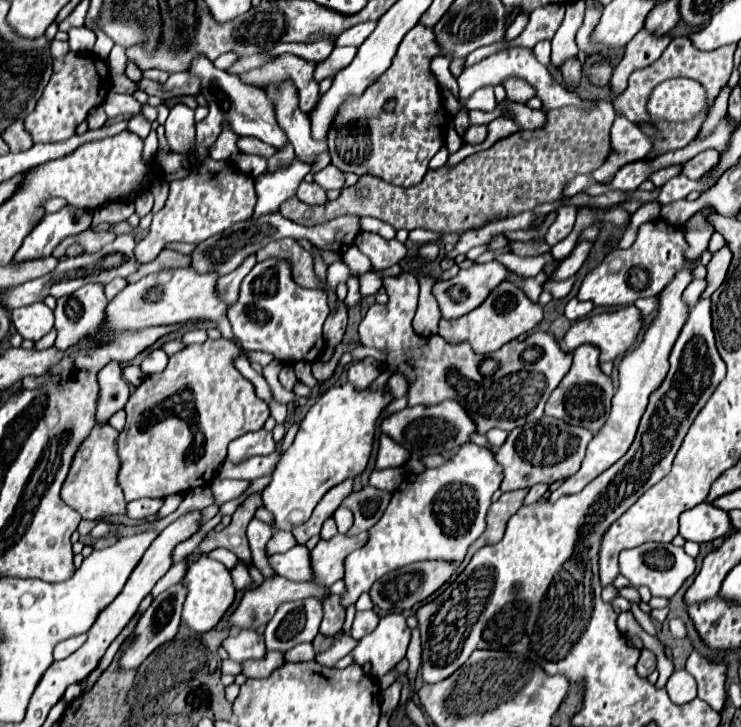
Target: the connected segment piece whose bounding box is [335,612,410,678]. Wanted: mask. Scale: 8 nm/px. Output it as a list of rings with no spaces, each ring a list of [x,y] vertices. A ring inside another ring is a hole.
[[[390,612],[386,616],[380,618],[380,624],[376,626],[374,632],[370,632],[368,636],[364,636],[358,646],[336,663],[337,668],[346,668],[350,662],[358,662],[360,666],[366,662],[372,662],[372,676],[374,678],[382,678],[390,668],[394,668],[404,656],[406,656],[406,648],[410,642],[410,628],[406,624],[406,618],[398,612]]]

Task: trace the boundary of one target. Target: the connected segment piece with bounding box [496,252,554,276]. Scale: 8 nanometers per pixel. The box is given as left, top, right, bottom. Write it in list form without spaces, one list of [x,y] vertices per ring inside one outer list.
[[[546,252],[542,256],[532,256],[532,258],[520,258],[516,254],[506,254],[506,256],[498,256],[496,260],[520,276],[536,276],[544,268],[544,262],[552,262],[554,258],[550,252]]]

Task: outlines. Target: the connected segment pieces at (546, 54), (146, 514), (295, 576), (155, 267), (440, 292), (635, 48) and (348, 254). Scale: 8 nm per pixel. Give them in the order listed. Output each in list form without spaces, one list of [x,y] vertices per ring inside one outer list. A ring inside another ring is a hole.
[[[542,40],[532,48],[536,60],[544,66],[550,66],[550,40]]]
[[[142,498],[131,501],[126,506],[126,516],[134,520],[152,518],[164,503],[164,498]],[[134,504],[134,506],[132,506]]]
[[[294,546],[284,554],[268,554],[268,562],[272,570],[292,582],[310,580],[310,556],[306,546]]]
[[[162,250],[151,262],[142,265],[135,273],[127,277],[128,283],[138,282],[142,276],[166,270],[166,268],[182,268],[188,266],[190,258],[172,250]]]
[[[498,262],[476,264],[468,270],[460,270],[450,280],[438,280],[432,294],[438,300],[442,318],[460,318],[484,302],[488,290],[496,288],[506,278],[506,268]]]
[[[640,30],[626,46],[624,50],[624,58],[620,60],[620,64],[616,66],[614,74],[612,74],[612,90],[614,96],[618,96],[624,86],[628,76],[638,70],[638,68],[646,68],[652,62],[658,60],[658,56],[666,50],[666,46],[670,44],[670,36],[654,36],[646,30]]]
[[[350,246],[350,250],[346,250],[342,254],[342,262],[354,272],[354,274],[364,274],[370,270],[370,260],[368,256],[364,256],[356,246]]]

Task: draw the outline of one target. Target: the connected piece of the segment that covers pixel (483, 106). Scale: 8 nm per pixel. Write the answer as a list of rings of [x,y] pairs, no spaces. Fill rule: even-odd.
[[[490,86],[480,88],[472,94],[472,98],[466,104],[470,110],[482,110],[482,112],[494,112],[496,110],[496,98],[494,98],[494,90]]]

